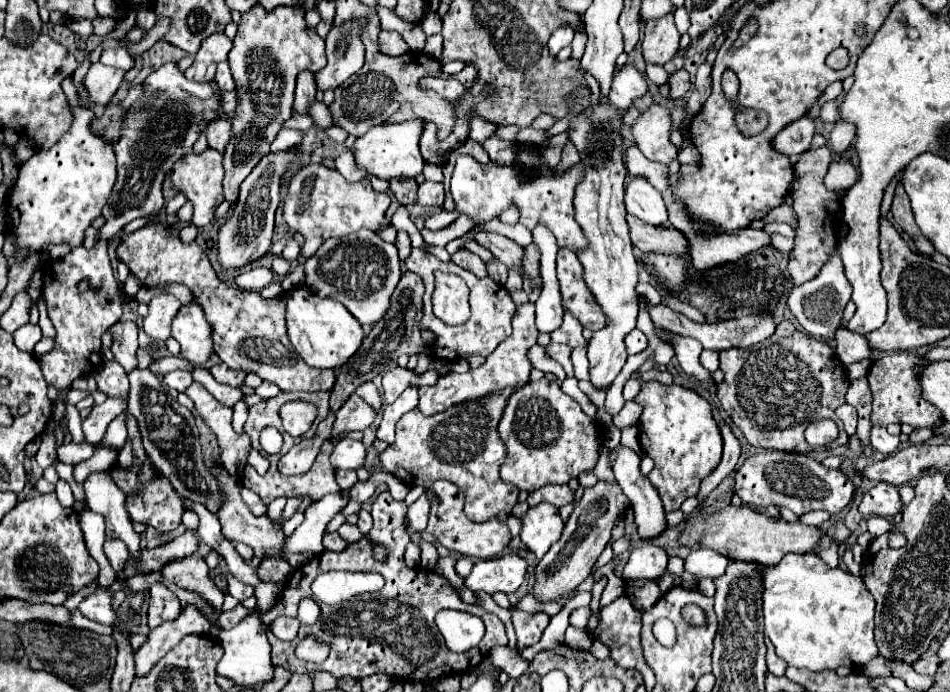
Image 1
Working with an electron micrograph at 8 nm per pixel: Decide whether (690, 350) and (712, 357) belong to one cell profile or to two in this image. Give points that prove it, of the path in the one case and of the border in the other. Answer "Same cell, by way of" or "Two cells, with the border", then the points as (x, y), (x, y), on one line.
Two cells, with the border (703, 349), (699, 359), (702, 363), (702, 366), (706, 368), (706, 370), (709, 370), (711, 373)

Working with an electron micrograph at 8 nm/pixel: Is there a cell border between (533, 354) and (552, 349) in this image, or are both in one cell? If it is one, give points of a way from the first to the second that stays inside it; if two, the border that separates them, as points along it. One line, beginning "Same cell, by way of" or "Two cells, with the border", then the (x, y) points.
Two cells, with the border (545, 347), (546, 354), (552, 360), (556, 360), (558, 364), (562, 365), (567, 377)

